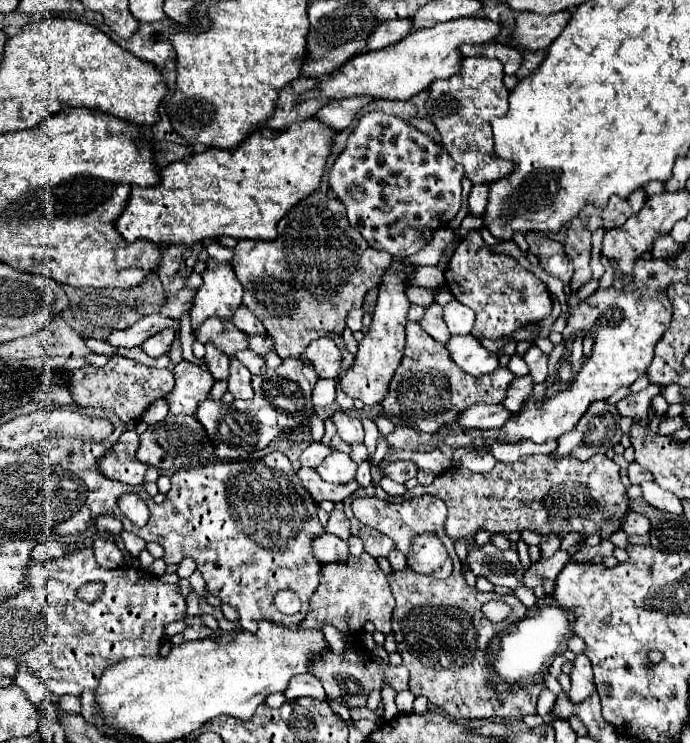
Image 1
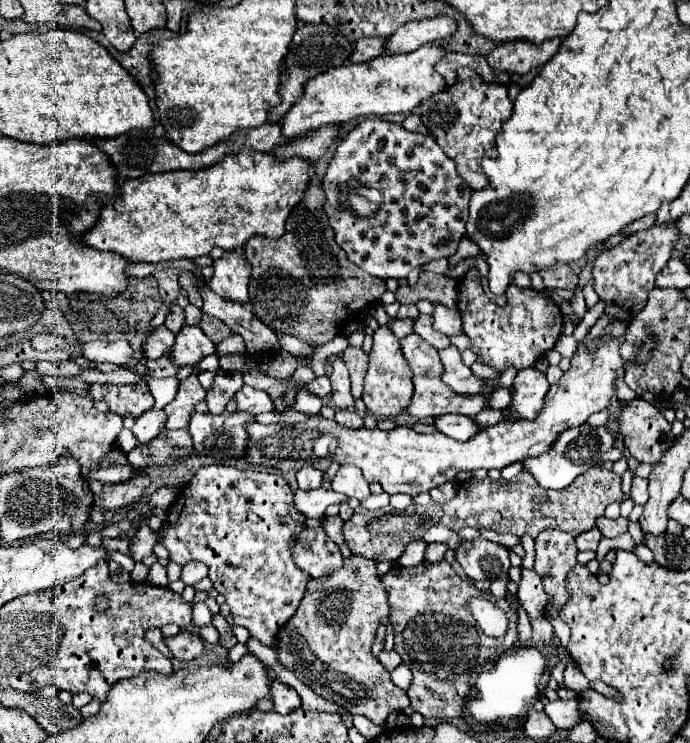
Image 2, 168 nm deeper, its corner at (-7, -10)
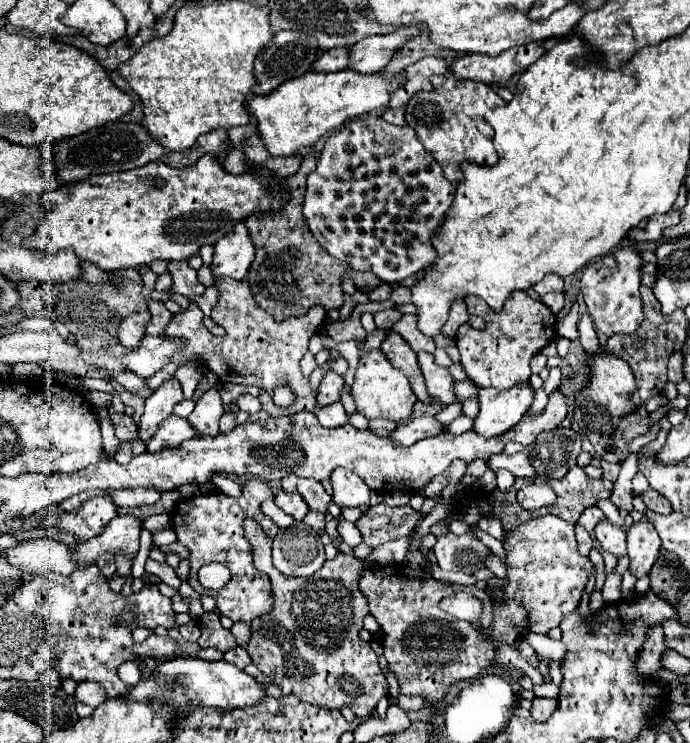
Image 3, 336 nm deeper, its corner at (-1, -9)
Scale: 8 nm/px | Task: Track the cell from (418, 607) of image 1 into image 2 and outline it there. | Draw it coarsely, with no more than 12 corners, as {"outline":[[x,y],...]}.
{"outline":[[442,559],[382,575],[412,709],[464,719],[470,671],[518,641]]}

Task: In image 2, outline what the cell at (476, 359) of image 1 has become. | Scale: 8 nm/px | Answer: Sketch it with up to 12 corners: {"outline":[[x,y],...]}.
{"outline":[[454,345],[440,351],[442,381],[452,391],[476,395],[486,385]]}

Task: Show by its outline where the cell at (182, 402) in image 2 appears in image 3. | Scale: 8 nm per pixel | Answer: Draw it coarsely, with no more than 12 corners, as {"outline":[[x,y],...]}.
{"outline":[[176,378],[146,400],[138,438],[148,442],[182,400]]}

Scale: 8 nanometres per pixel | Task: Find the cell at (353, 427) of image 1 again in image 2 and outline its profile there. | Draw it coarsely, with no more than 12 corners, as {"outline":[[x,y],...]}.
{"outline":[[338,411],[334,419],[348,429],[362,429],[362,417],[354,411]]}

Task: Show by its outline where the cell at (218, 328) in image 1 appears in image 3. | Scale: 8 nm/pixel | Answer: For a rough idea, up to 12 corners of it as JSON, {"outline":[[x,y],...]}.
{"outline":[[144,336],[120,362],[142,378],[166,366],[180,340]]}

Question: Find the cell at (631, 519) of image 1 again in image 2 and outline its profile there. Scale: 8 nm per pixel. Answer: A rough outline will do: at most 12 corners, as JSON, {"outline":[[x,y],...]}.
{"outline":[[600,517],[598,529],[604,537],[628,533],[628,519]]}

